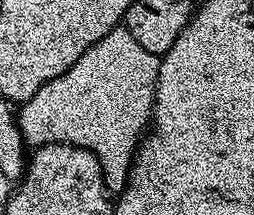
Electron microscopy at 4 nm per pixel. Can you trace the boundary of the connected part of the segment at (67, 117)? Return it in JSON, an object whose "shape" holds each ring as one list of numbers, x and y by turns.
{"shape":[[115,27,102,41,98,41,66,73,54,81,42,85,34,97,18,107,18,124,25,144,33,148,46,143,69,143,72,147,84,147,96,154,104,171,104,186,109,192,119,193,128,186,128,172,140,140,144,138,152,121,152,106,156,100,156,82,160,80,160,59,154,53,146,53,127,27]]}

